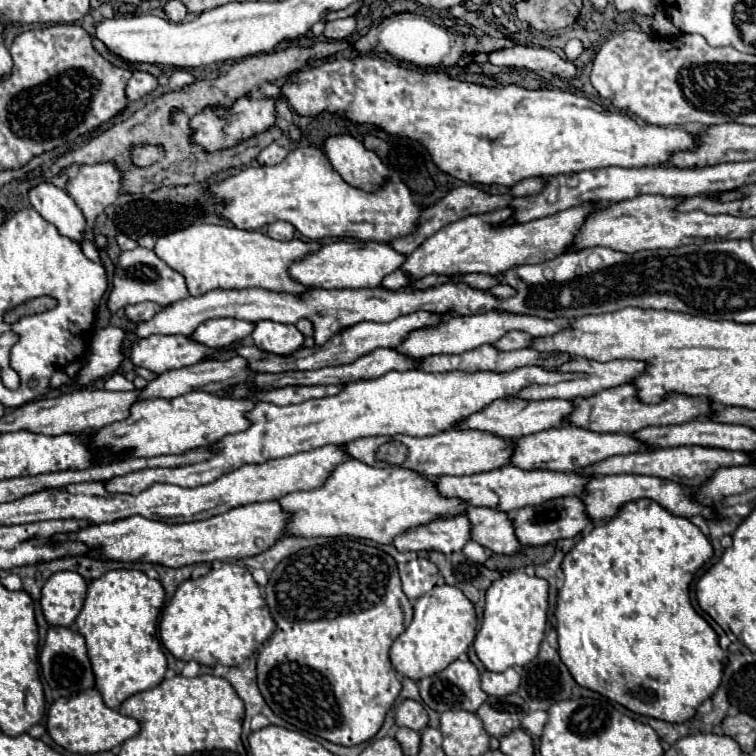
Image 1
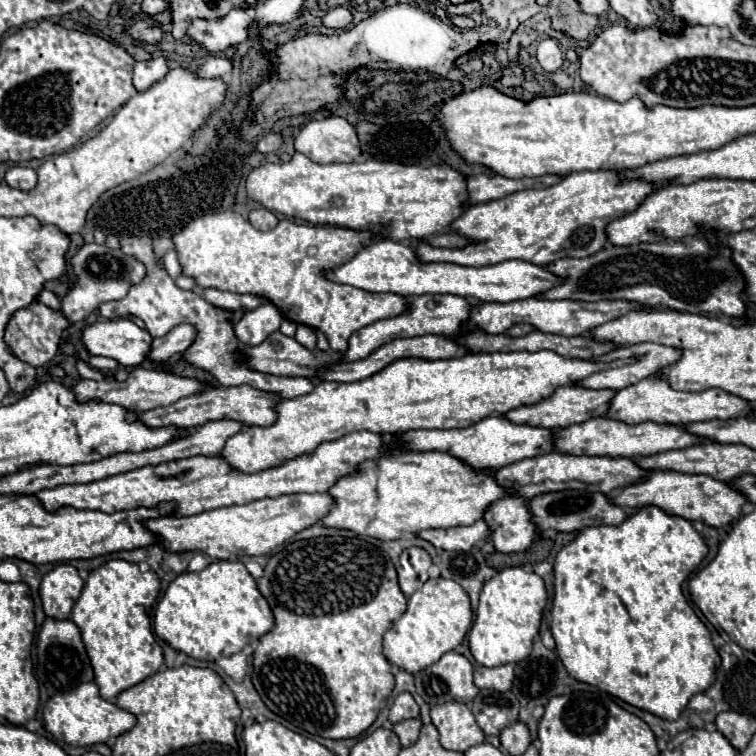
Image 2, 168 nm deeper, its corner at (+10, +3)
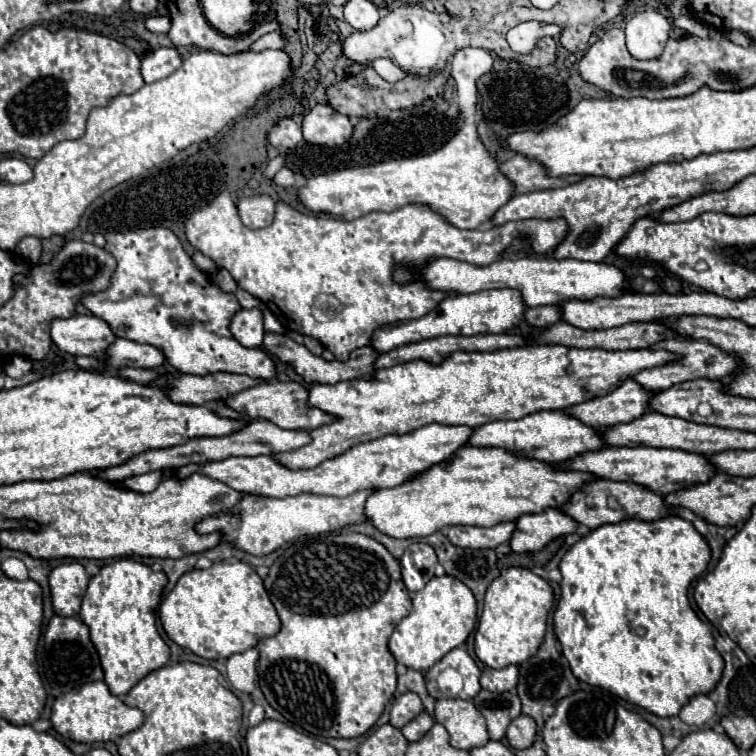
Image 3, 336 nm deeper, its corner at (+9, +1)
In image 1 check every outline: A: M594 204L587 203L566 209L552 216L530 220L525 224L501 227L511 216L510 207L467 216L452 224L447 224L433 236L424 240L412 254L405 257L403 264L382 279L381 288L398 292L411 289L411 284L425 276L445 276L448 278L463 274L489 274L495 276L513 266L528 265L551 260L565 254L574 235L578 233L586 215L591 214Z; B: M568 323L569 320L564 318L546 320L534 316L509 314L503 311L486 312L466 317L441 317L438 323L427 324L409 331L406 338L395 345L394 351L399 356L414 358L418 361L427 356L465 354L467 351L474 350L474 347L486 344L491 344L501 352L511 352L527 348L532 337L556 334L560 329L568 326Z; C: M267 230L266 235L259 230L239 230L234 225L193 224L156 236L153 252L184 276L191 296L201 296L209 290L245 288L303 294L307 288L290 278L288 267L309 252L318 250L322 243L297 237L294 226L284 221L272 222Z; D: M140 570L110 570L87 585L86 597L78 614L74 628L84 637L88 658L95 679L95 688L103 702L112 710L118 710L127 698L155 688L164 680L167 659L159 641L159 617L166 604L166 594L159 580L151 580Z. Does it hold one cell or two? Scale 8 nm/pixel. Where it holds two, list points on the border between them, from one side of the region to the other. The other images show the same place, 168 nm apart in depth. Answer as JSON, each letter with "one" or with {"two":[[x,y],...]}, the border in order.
{"A":"one","B":{"two":[[532,336],[526,331],[512,329],[506,331],[491,344]]},"C":{"two":[[266,235],[280,241],[287,241],[297,237]]},"D":"one"}

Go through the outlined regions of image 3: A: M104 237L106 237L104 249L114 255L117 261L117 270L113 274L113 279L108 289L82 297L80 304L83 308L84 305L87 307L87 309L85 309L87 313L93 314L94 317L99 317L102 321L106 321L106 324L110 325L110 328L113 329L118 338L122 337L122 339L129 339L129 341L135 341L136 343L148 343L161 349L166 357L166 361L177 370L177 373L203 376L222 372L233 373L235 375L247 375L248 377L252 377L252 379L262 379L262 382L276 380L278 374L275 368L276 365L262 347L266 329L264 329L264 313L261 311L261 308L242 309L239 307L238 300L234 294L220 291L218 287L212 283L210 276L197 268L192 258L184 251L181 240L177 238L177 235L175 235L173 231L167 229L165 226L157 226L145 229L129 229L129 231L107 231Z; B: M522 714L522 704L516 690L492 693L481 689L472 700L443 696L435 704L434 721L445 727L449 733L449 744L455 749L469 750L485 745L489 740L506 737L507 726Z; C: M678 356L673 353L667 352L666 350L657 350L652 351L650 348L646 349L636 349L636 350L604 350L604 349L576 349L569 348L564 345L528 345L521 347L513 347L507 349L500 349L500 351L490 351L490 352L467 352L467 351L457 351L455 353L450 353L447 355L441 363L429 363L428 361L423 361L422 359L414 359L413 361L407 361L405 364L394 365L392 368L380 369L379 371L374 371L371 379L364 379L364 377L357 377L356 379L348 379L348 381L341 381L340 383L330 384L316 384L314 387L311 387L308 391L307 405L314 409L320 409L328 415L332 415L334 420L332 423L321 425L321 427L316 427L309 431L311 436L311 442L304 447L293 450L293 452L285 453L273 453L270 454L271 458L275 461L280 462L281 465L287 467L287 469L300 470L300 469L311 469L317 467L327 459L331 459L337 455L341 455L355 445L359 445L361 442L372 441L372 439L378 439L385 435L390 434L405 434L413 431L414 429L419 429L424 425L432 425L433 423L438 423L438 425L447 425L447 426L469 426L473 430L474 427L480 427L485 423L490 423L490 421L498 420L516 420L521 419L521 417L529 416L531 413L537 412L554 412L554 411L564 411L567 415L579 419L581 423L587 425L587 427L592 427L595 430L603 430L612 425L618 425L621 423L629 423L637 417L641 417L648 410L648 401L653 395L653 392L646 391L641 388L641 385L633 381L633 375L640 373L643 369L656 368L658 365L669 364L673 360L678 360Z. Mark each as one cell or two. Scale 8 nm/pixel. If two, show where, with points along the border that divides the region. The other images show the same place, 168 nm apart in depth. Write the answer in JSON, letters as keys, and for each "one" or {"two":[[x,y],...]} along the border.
{"A":{"two":[[241,309],[229,321],[228,328],[230,333],[244,346],[261,347]]},"B":{"two":[[472,699],[476,710],[484,719],[490,739]]},"C":{"two":[[632,378],[622,380],[603,395],[593,396],[562,410]]}}

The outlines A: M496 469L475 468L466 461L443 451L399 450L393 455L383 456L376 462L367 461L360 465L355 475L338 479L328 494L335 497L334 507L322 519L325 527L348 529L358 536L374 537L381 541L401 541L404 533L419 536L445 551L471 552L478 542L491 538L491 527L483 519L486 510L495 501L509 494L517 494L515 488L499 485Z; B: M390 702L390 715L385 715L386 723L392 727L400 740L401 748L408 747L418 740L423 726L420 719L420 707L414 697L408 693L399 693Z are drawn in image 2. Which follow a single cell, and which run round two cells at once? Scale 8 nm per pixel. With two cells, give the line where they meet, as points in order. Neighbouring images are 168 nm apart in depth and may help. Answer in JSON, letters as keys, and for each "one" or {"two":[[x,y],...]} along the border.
{"A":{"two":[[482,518],[466,525],[426,528],[417,535]]},"B":{"two":[[419,716],[399,720],[391,726]]}}

